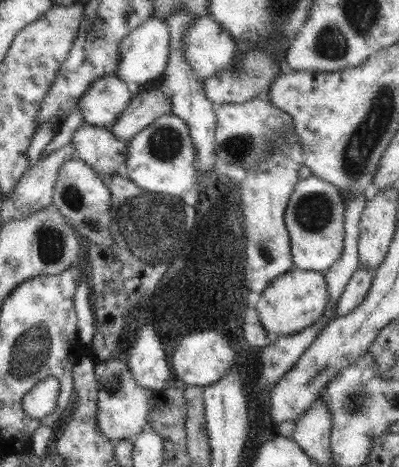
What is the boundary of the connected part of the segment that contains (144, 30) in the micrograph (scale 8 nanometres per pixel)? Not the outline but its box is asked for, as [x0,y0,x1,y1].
[114,17,169,85]

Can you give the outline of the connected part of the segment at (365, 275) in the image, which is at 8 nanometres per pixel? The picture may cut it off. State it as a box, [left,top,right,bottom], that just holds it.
[335,266,374,317]

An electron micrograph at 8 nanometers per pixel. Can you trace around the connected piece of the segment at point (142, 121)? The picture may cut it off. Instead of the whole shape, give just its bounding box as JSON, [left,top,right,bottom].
[109,87,172,140]

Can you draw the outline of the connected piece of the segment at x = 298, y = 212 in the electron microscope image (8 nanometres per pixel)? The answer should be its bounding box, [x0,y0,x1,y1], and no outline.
[284,176,346,273]

